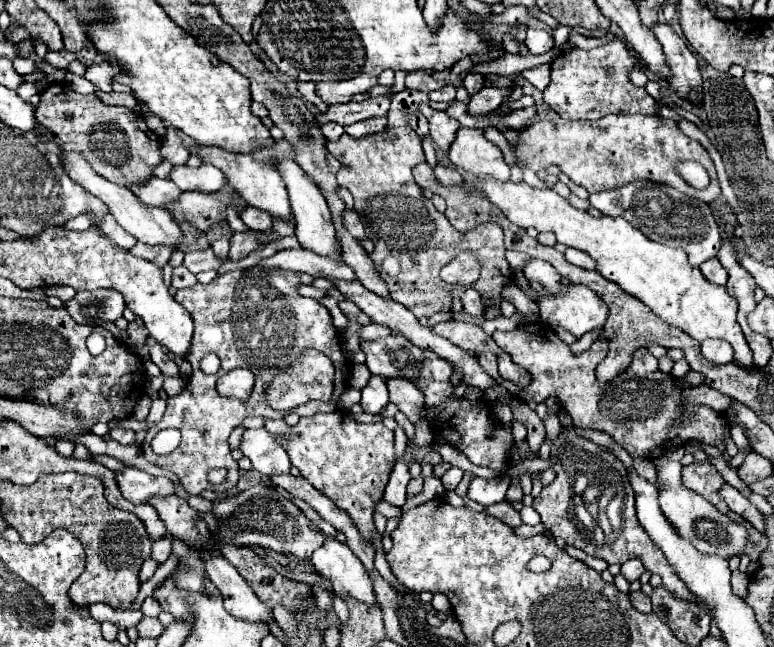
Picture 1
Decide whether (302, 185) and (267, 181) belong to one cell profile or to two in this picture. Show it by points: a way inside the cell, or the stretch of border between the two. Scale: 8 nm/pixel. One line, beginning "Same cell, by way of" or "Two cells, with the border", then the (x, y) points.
Two cells, with the border (293, 221), (293, 212), (290, 206), (286, 183), (275, 168), (274, 161), (286, 156), (294, 159)

